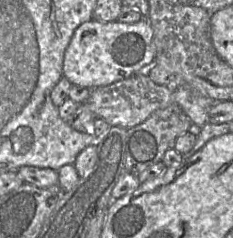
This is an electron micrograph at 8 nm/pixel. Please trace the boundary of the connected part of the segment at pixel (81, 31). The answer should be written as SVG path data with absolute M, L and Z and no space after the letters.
M95 19L81 23L74 31L64 52L63 76L72 84L89 89L110 85L126 79L155 61L154 32L148 19L136 23L120 21L99 22Z

